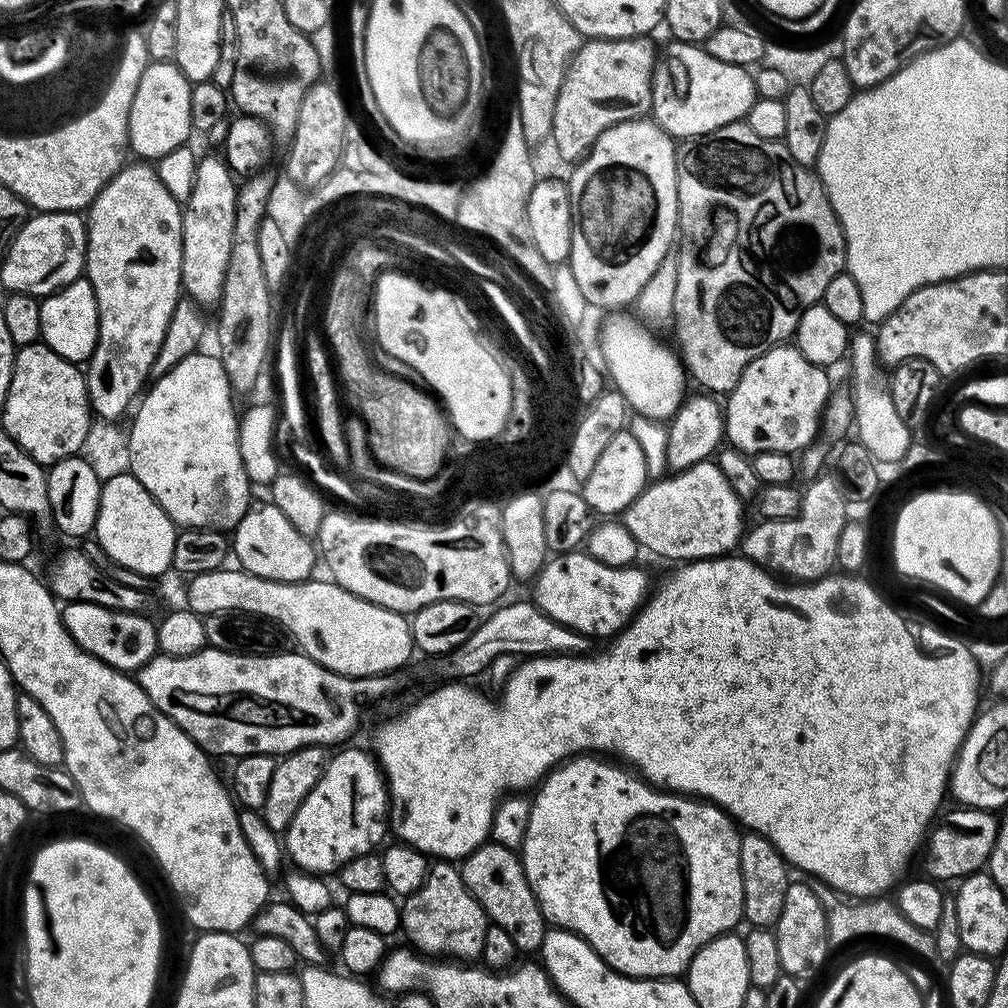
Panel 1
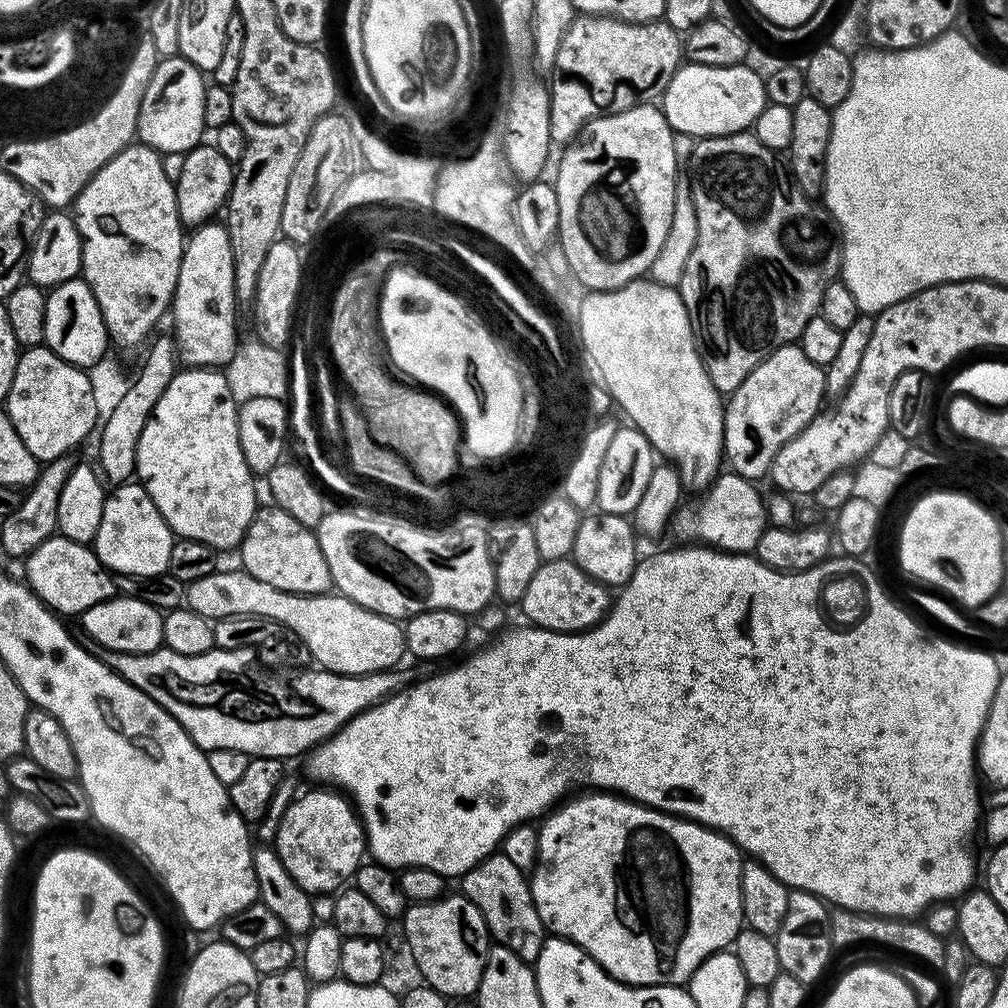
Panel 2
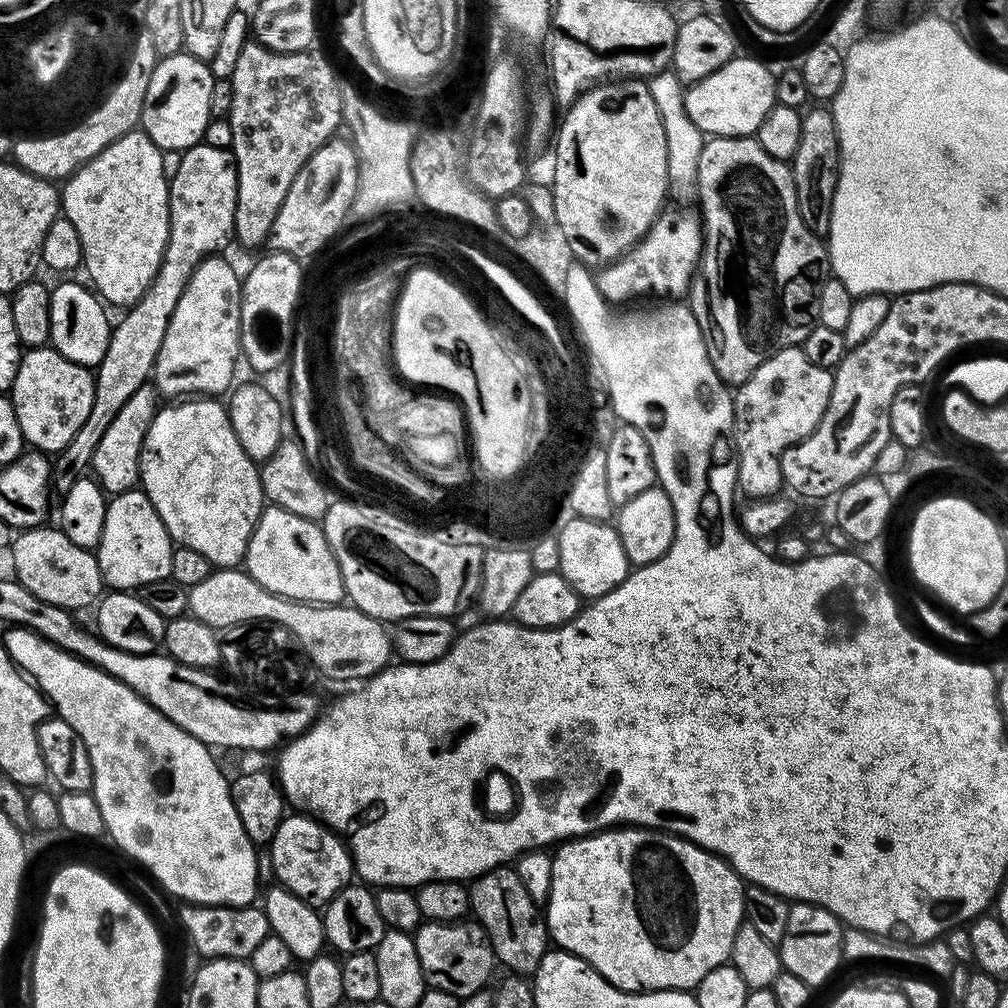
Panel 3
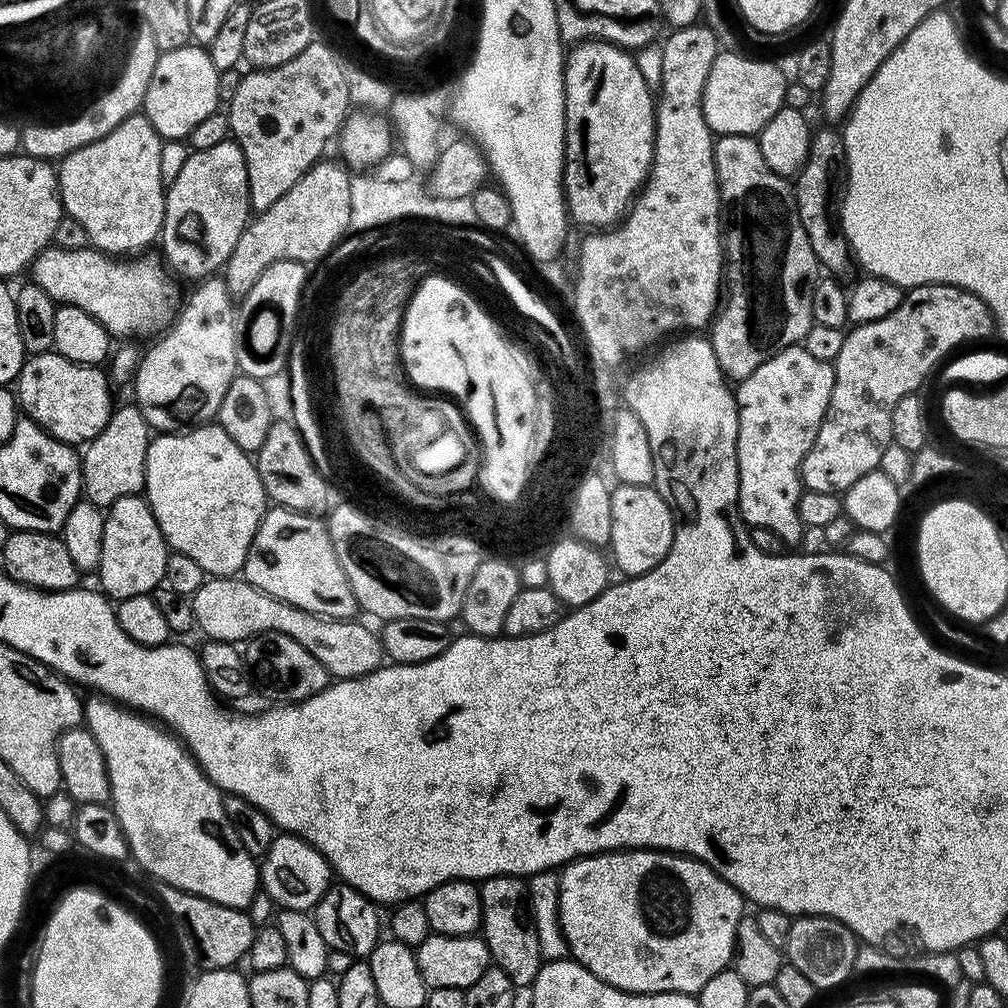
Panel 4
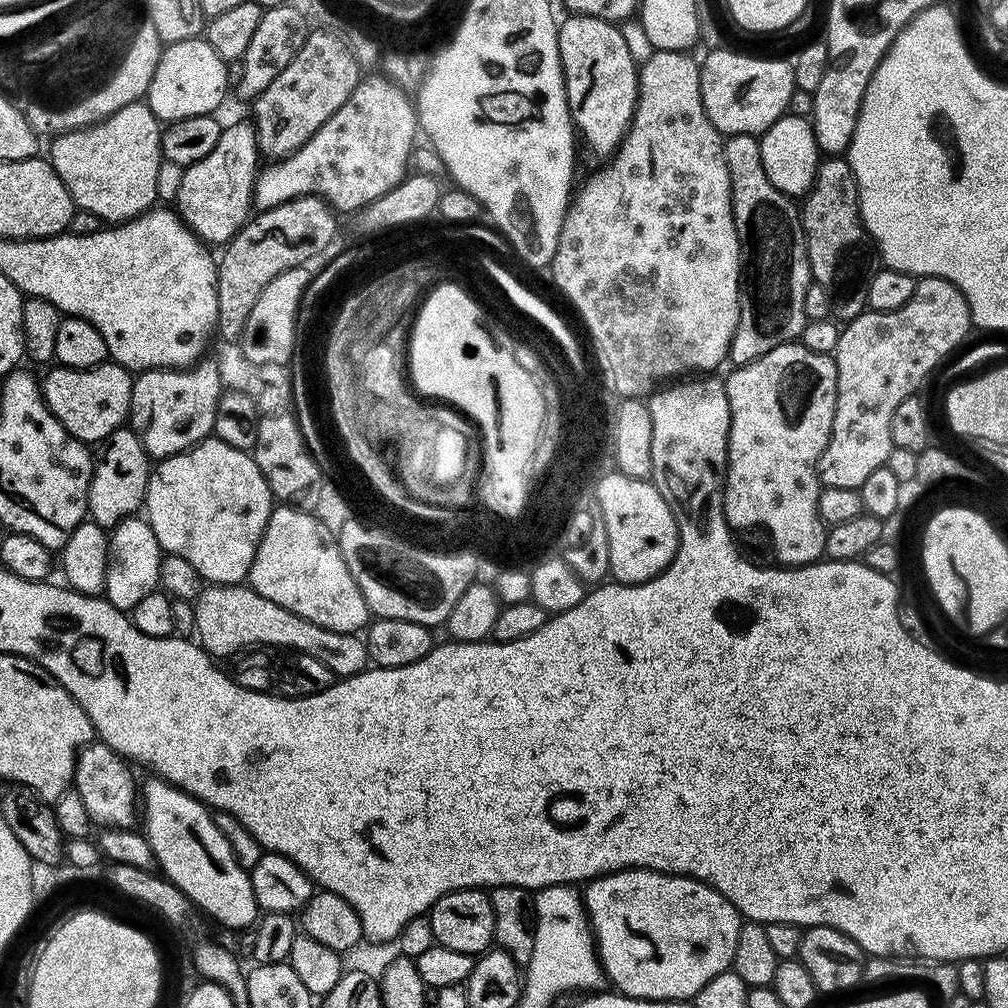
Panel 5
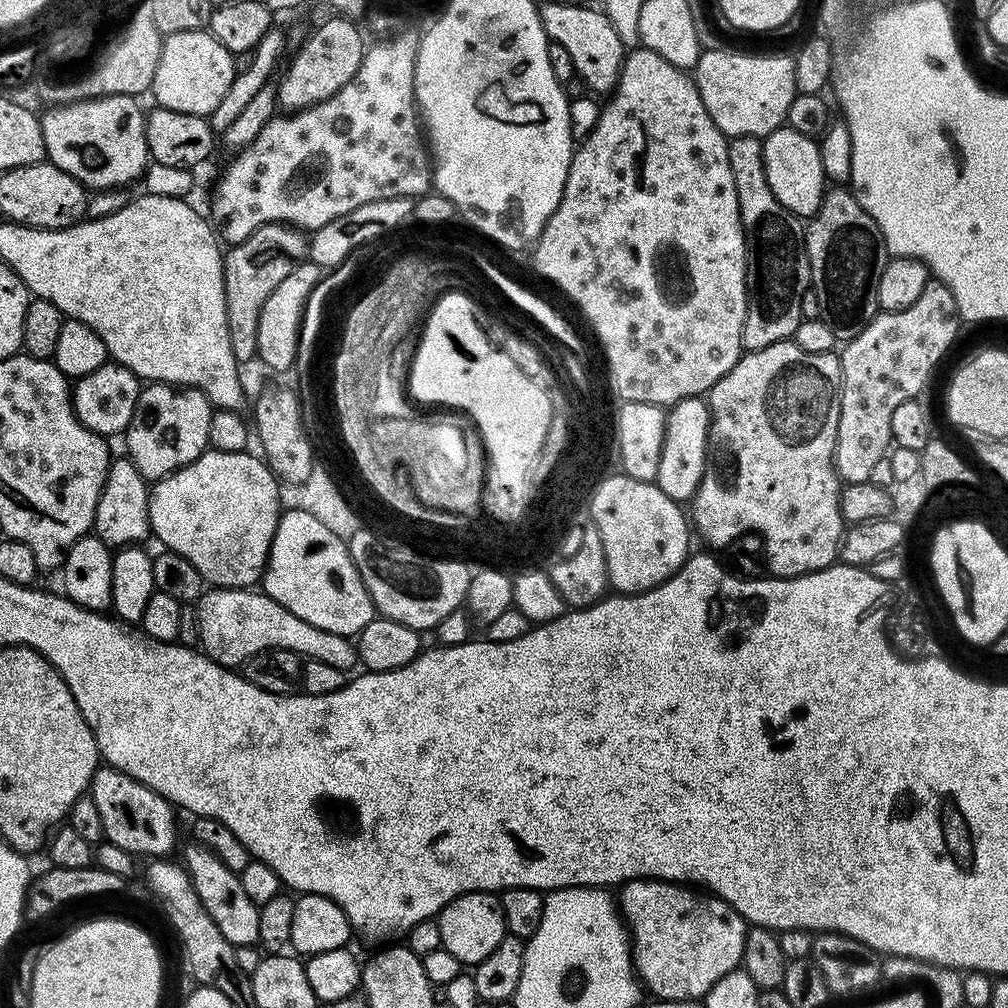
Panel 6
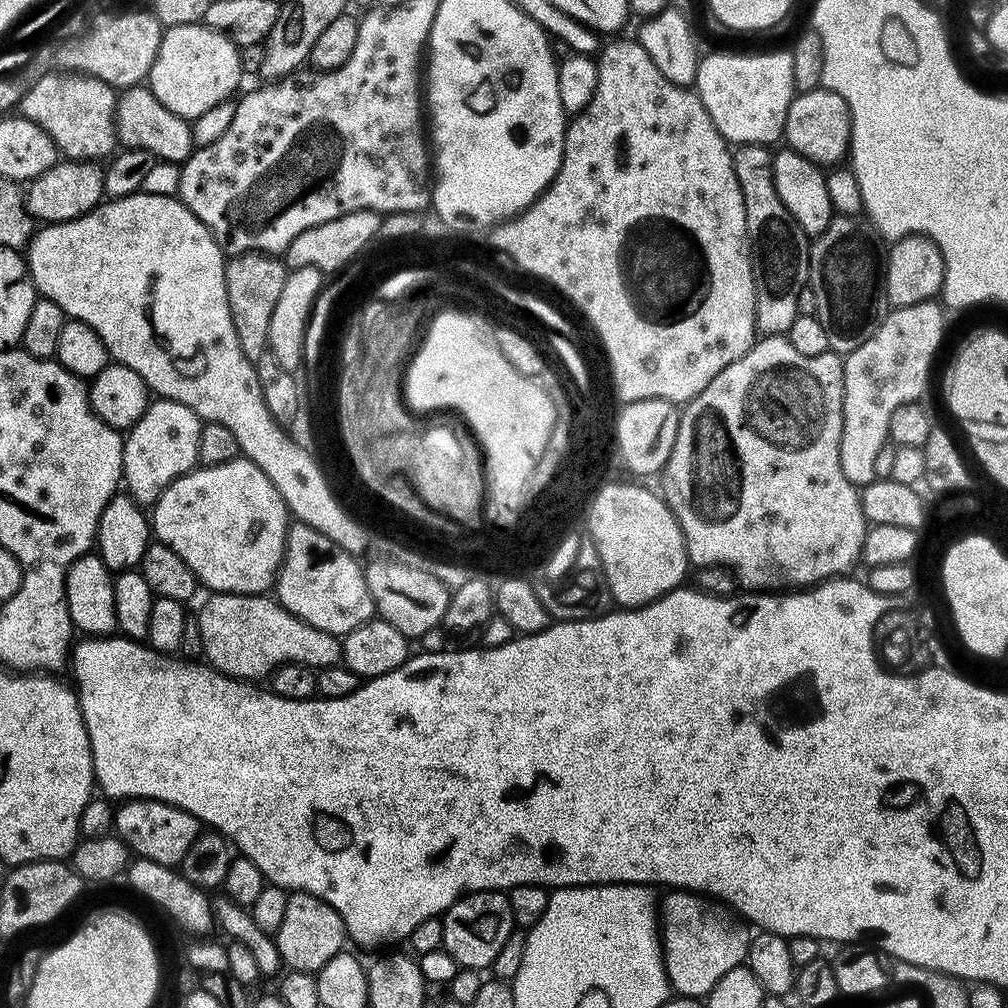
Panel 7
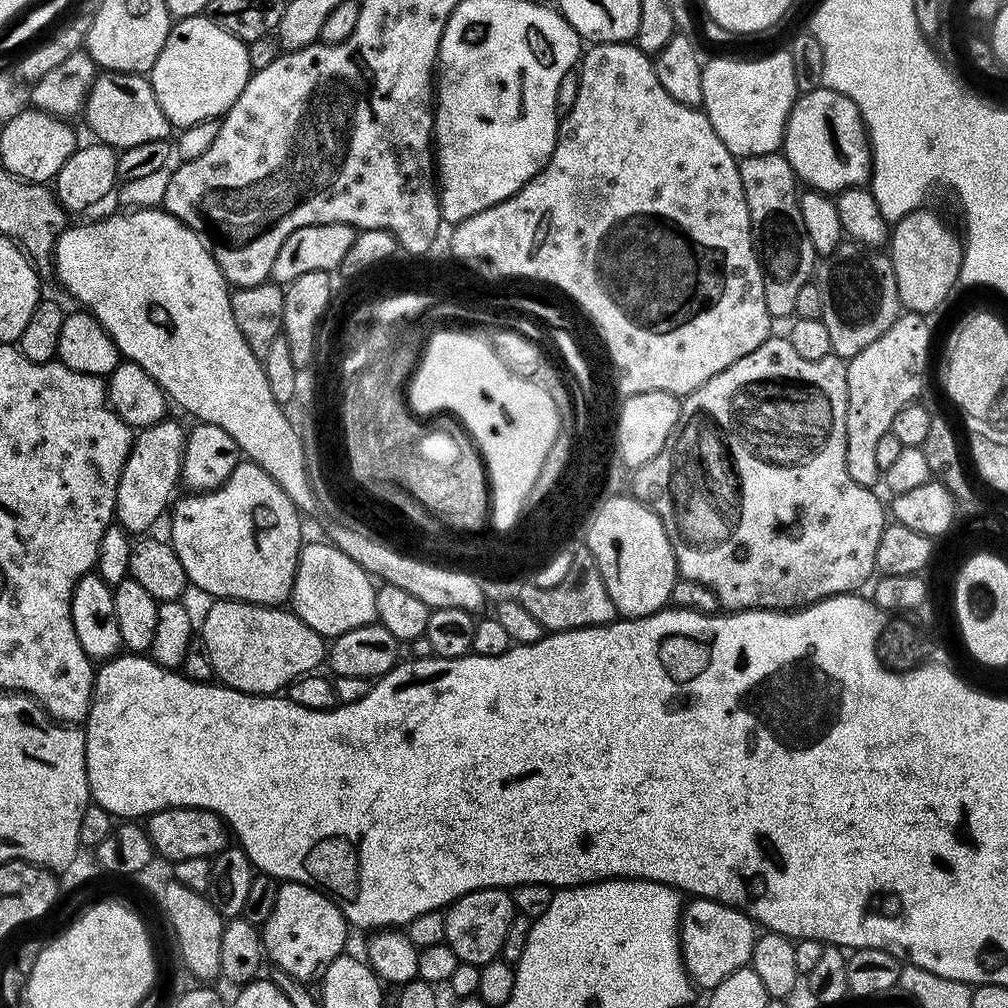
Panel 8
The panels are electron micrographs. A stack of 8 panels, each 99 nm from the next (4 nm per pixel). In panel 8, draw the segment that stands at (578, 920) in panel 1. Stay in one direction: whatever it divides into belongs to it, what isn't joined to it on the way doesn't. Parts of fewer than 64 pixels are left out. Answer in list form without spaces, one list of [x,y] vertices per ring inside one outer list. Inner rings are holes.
[[[692,898],[683,905],[680,946],[684,953],[684,969],[697,989],[716,988],[718,982],[730,978],[734,970],[749,967],[757,939],[757,925],[746,913],[731,908],[729,904]]]

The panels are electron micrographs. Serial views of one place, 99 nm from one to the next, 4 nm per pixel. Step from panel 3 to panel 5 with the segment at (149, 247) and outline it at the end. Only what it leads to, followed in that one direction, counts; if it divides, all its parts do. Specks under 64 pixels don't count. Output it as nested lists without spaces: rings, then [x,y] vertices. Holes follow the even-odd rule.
[[[137,102],[122,106],[122,110],[106,117],[88,128],[76,128],[73,132],[64,132],[51,141],[52,156],[50,162],[62,178],[66,190],[70,190],[77,209],[97,215],[105,225],[122,224],[141,216],[157,203],[158,166],[162,159],[160,137],[161,121],[148,108],[147,103]]]

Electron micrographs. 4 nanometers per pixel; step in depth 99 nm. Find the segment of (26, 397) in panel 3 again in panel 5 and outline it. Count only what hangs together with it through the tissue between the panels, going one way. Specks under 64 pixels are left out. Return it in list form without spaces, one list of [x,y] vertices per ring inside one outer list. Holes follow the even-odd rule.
[[[105,362],[93,368],[52,366],[42,376],[42,391],[46,406],[66,426],[74,438],[89,446],[99,445],[114,430],[125,427],[132,415],[133,373],[115,362]]]

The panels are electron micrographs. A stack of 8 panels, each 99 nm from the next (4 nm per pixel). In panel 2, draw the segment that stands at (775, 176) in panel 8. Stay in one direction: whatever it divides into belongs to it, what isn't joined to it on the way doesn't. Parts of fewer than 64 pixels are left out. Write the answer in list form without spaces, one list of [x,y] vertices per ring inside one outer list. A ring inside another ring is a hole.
[[[751,131],[735,132],[725,136],[706,136],[697,139],[692,146],[692,155],[687,157],[687,175],[692,181],[692,197],[694,198],[694,210],[698,214],[698,242],[694,242],[694,250],[686,262],[686,270],[682,273],[681,284],[678,291],[688,307],[688,317],[692,323],[692,332],[696,336],[696,348],[700,351],[700,357],[704,363],[706,374],[710,374],[710,382],[722,394],[730,394],[746,382],[758,365],[774,350],[778,350],[787,344],[796,344],[799,341],[802,330],[806,330],[806,322],[813,320],[820,310],[822,294],[826,294],[826,286],[830,286],[832,280],[837,279],[842,272],[842,244],[834,231],[834,224],[823,211],[815,208],[813,201],[805,196],[796,187],[789,169],[780,165],[780,160],[775,151],[766,147]]]

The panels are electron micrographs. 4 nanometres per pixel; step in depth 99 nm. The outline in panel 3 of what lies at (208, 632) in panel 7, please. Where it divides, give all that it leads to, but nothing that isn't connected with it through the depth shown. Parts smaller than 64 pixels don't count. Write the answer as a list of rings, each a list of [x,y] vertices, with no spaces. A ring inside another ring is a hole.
[[[239,567],[221,568],[213,570],[203,582],[198,582],[198,586],[187,589],[188,596],[187,611],[194,618],[206,622],[212,628],[223,630],[233,628],[239,624],[254,624],[257,622],[271,622],[281,624],[286,630],[290,630],[303,644],[308,652],[308,657],[316,663],[317,673],[329,676],[332,680],[356,680],[364,682],[383,672],[389,667],[390,661],[394,656],[394,645],[389,629],[381,621],[364,612],[359,612],[356,608],[347,603],[338,604],[305,604],[302,600],[287,600],[285,596],[274,594],[266,590],[259,584],[253,576],[248,575],[247,571]]]

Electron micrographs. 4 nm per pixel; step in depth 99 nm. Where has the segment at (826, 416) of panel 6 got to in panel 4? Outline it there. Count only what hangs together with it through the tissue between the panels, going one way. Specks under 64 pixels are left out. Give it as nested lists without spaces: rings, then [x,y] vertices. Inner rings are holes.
[[[793,346],[762,362],[762,366],[758,366],[750,378],[739,381],[734,392],[738,408],[736,457],[740,518],[752,528],[768,527],[778,533],[788,546],[792,546],[802,533],[800,515],[796,512],[802,491],[800,464],[806,458],[810,446],[814,446],[814,438],[822,426],[822,418],[830,402],[830,390],[834,390],[835,373],[832,364],[818,362],[818,358],[813,358],[803,346]]]

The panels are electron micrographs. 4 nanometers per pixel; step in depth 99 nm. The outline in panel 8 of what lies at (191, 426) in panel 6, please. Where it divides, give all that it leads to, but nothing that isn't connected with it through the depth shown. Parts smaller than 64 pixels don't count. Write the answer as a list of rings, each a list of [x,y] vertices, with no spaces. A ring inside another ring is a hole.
[[[166,418],[149,428],[139,429],[132,442],[132,453],[126,458],[122,478],[118,482],[115,523],[129,534],[148,534],[160,515],[167,513],[172,491],[181,483],[180,467],[184,461],[186,428],[173,418]]]

